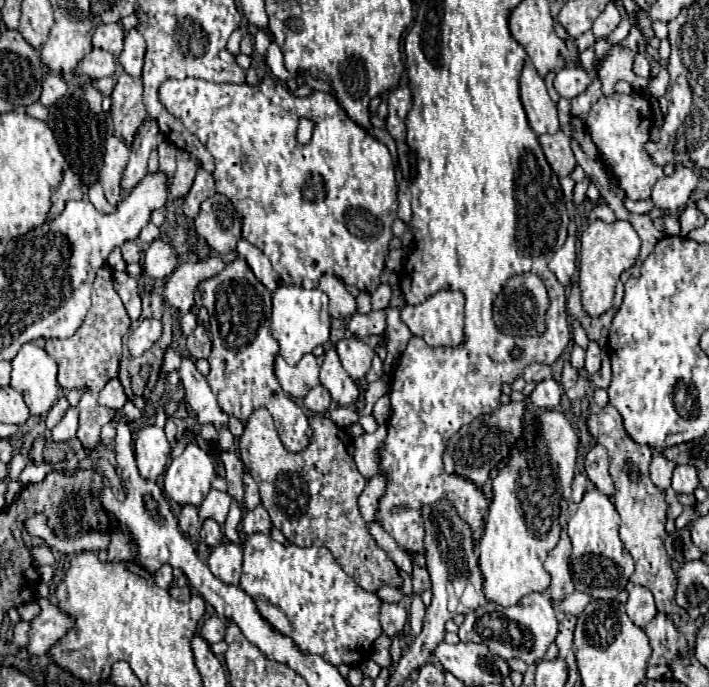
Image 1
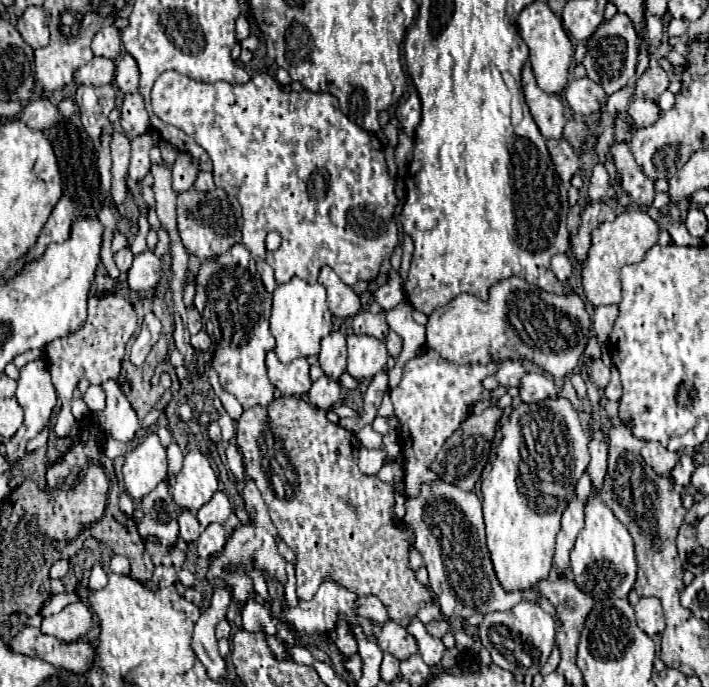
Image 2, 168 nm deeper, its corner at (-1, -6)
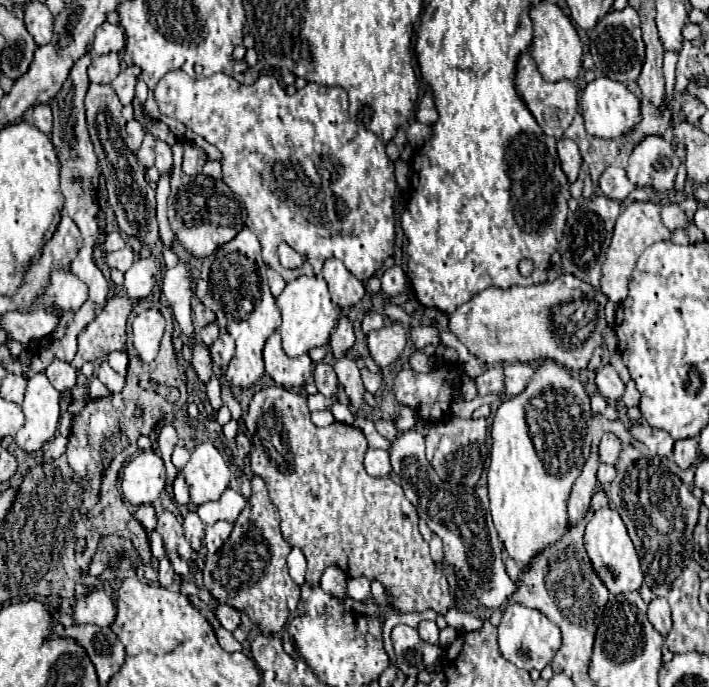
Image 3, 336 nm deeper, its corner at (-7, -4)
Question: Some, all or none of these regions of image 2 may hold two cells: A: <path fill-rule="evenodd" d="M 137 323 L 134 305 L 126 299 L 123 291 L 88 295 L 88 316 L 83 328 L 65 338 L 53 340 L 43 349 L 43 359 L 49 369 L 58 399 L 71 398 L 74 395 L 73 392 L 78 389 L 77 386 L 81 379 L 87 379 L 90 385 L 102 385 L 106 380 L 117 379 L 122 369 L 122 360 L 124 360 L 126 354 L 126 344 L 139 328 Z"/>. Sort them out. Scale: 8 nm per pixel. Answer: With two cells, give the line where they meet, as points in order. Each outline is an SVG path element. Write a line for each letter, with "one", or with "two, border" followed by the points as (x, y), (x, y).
A: one

